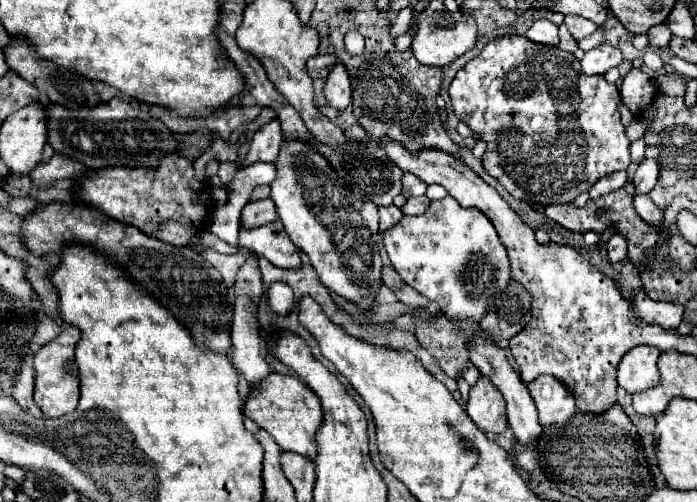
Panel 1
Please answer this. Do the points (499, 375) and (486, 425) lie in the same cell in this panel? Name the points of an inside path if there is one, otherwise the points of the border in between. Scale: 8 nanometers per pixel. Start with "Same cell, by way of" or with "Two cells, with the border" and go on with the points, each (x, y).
Two cells, with the border (482, 375), (485, 375), (488, 379), (490, 379), (490, 381), (494, 383), (494, 385), (498, 388), (498, 391), (502, 393), (507, 405), (508, 425)

